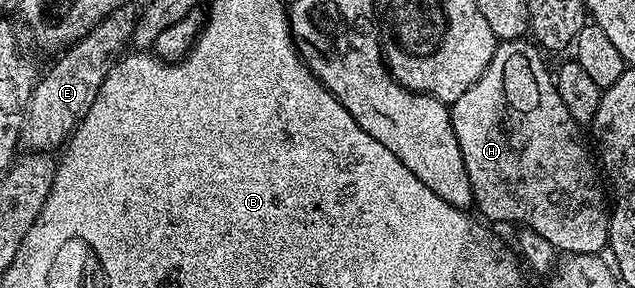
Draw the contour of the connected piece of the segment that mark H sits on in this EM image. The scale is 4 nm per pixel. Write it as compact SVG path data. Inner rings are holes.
M529 40L502 41L493 54L491 64L487 64L483 76L479 76L479 80L475 84L471 84L471 88L467 88L467 92L463 92L463 96L459 96L457 102L452 103L453 131L455 132L455 140L459 140L459 152L463 152L463 164L467 168L467 176L471 180L473 206L482 214L482 216L480 215L482 219L490 218L490 220L485 219L490 223L514 222L517 228L534 230L536 234L543 236L543 240L547 240L549 246L562 255L600 255L609 244L610 207L607 205L607 194L603 189L603 182L599 177L599 170L594 159L593 162L589 159L589 150L581 143L582 127L571 116L571 112L567 112L567 104L563 104L563 96L559 96L554 75L551 70L545 67L540 53L542 54L542 51Z

